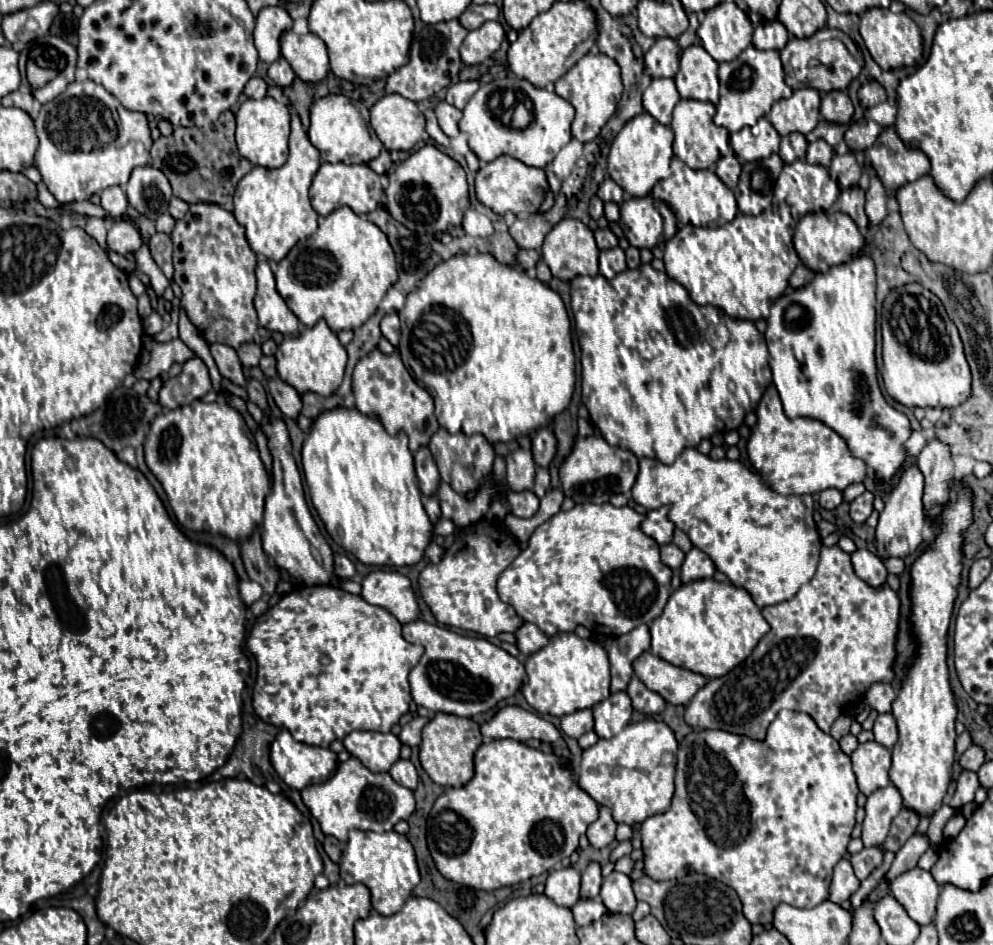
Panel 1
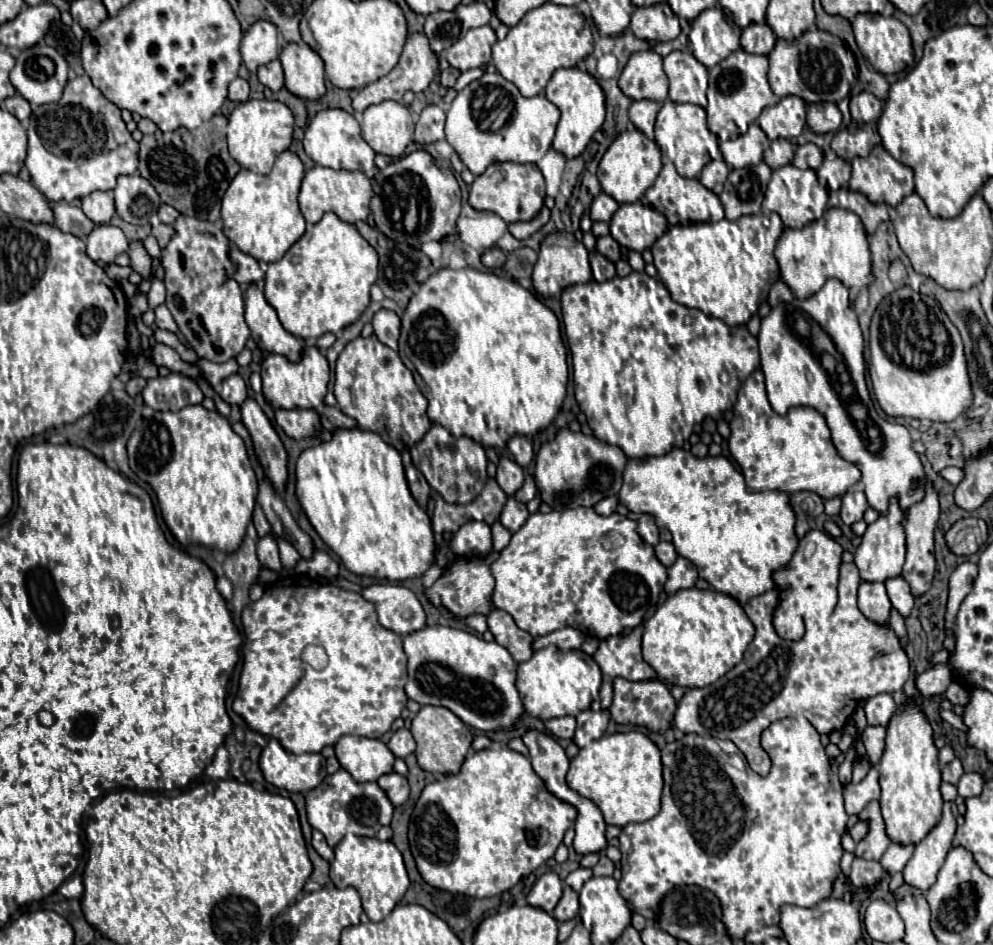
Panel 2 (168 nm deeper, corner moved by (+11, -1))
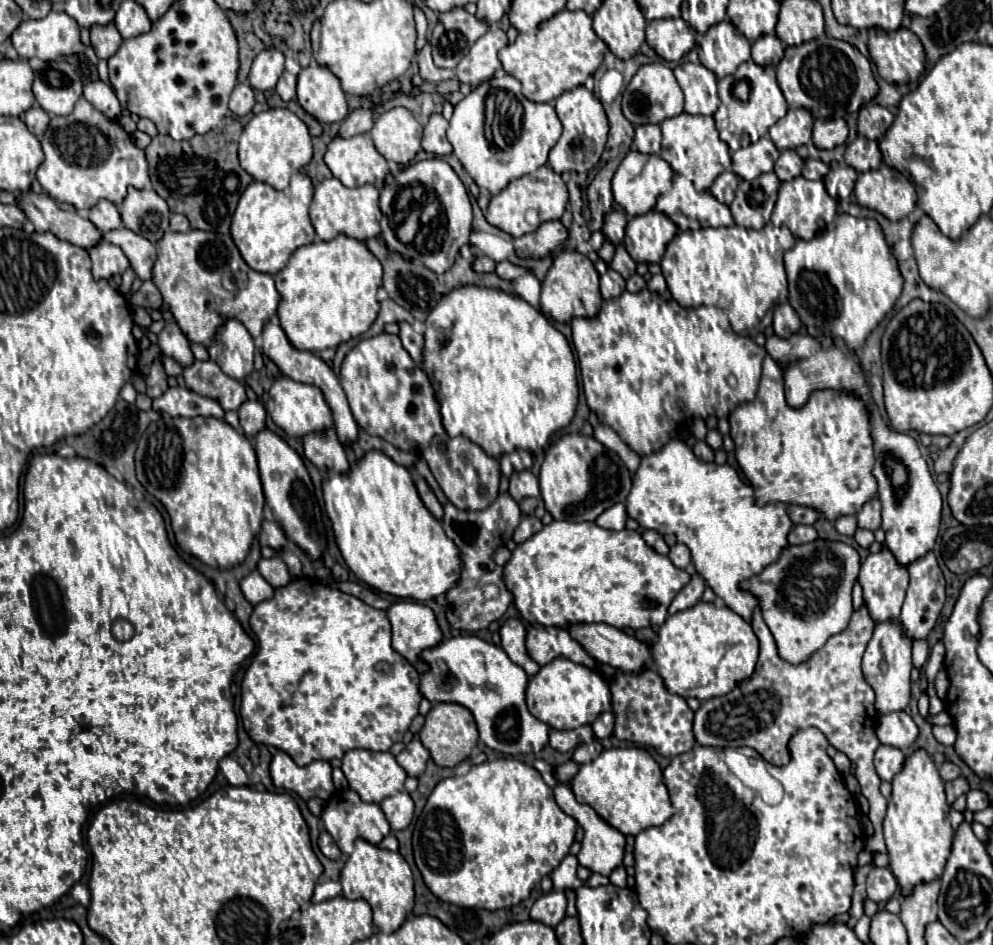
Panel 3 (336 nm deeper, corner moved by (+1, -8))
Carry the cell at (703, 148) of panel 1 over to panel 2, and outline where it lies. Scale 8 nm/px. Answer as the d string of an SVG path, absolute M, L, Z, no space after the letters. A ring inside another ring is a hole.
M666 100L656 118L656 144L662 154L666 154L680 176L698 178L698 172L711 160L722 157L719 149L719 139L707 127L707 114L702 106L694 104L676 104Z

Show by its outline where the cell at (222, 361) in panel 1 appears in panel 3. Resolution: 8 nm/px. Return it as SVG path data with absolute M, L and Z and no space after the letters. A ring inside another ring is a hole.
M256 401L244 403L238 409L238 417L240 417L240 425L248 437L254 437L256 433L260 433L266 427L266 409L262 407L262 403L256 403Z

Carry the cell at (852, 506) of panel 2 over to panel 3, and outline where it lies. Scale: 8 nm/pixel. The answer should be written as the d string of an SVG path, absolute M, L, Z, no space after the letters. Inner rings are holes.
M874 497L872 501L868 501L868 503L860 509L860 513L856 515L856 519L858 519L858 527L876 531L876 529L880 527L880 509L882 509L882 507L880 507L878 497Z

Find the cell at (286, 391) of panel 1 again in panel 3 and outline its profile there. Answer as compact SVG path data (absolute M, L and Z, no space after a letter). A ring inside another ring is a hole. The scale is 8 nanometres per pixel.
M330 427L324 433L310 433L304 437L304 455L320 469L334 473L348 473L350 463L344 447L340 445L336 431Z

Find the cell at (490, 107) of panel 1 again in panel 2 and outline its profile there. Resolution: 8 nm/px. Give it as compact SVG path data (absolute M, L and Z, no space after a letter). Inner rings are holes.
M486 74L482 80L476 80L472 84L468 84L454 98L450 110L446 112L446 140L460 154L460 158L468 166L468 170L474 176L478 176L492 162L520 162L520 164L540 162L542 156L552 148L552 140L554 140L554 134L556 134L558 120L560 120L560 110L546 96L538 94L534 98L524 98L518 92L516 86L514 86L514 92L512 92L510 86L504 86L496 80L492 82L492 78ZM480 88L482 88L482 104L478 102L478 106L476 106L476 98L478 98Z

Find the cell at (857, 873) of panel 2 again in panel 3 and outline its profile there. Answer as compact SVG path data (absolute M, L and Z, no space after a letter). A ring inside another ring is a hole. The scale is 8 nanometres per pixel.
M874 867L870 871L868 881L866 881L868 899L872 899L874 903L886 903L896 893L896 889L898 889L898 885L896 885L896 879L890 873L890 869Z

